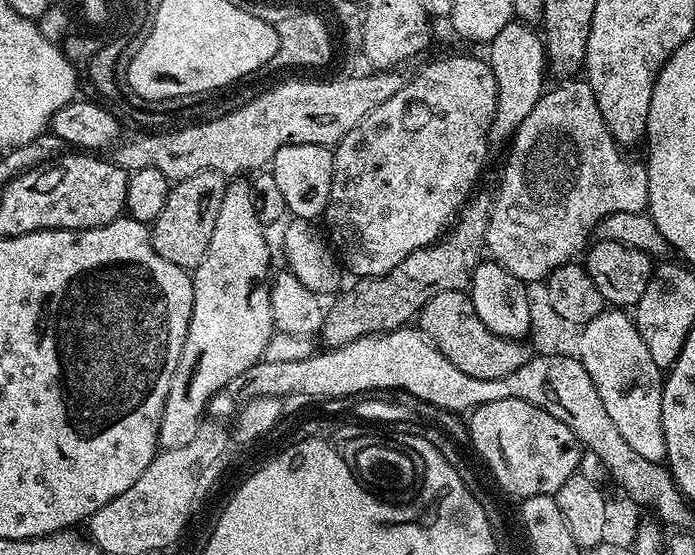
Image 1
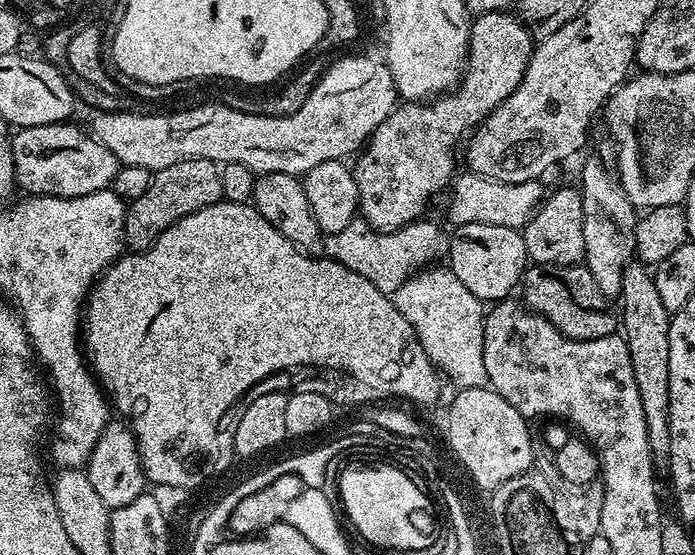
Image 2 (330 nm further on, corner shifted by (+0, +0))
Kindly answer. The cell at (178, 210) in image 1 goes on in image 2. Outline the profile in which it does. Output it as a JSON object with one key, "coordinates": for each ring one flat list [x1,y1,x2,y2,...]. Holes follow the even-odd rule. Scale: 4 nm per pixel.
{"coordinates":[[194,158,174,162,174,166,166,166,161,172,153,175,150,186,146,186,146,194,142,198,131,201,124,210,124,238,123,243,133,252,145,252,163,232,174,222,186,218,186,214,194,214,211,204,218,204,224,200,222,194,222,178,220,177,221,165,206,158]]}

